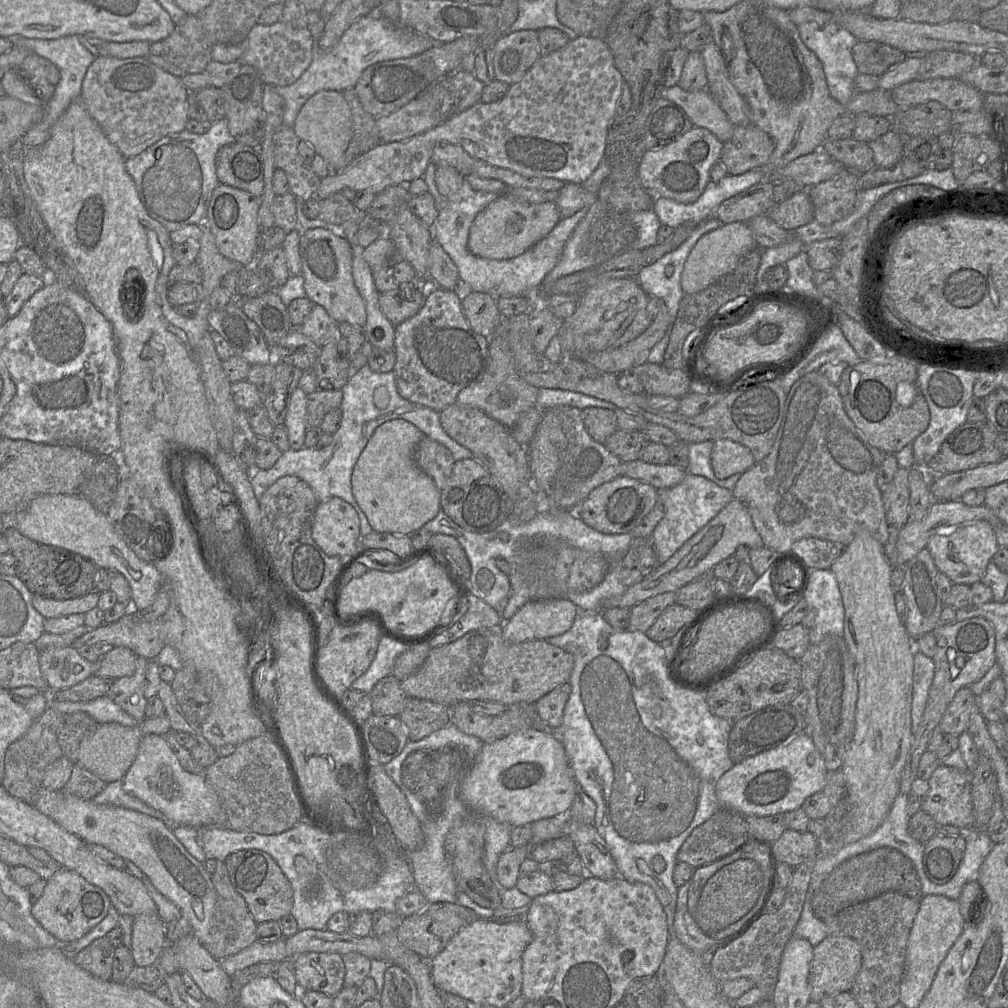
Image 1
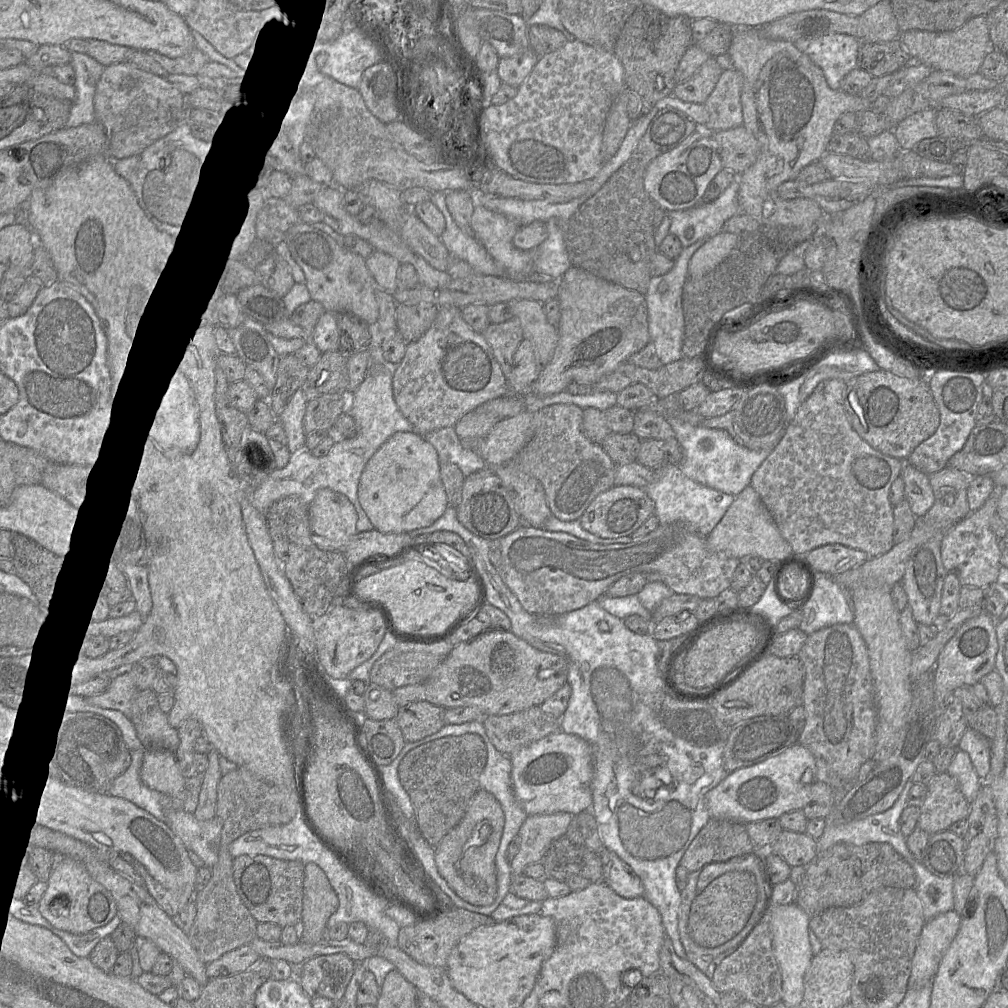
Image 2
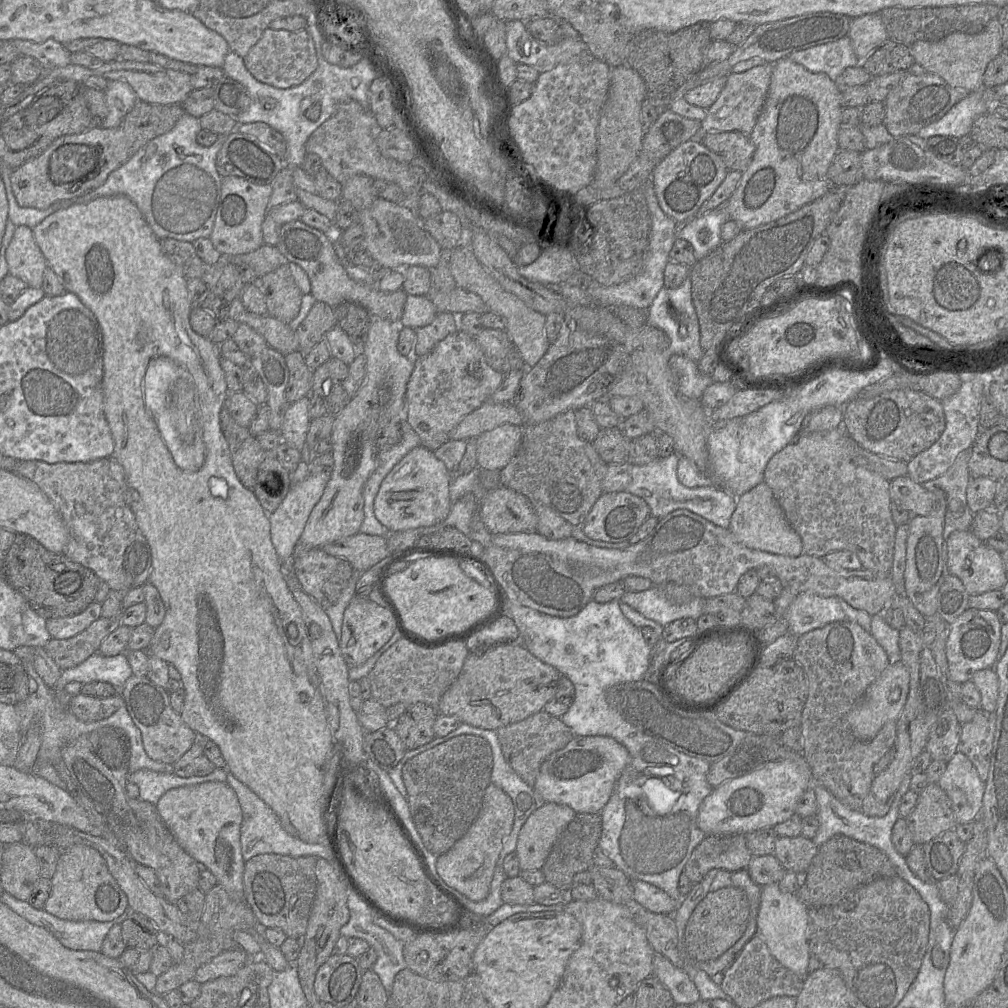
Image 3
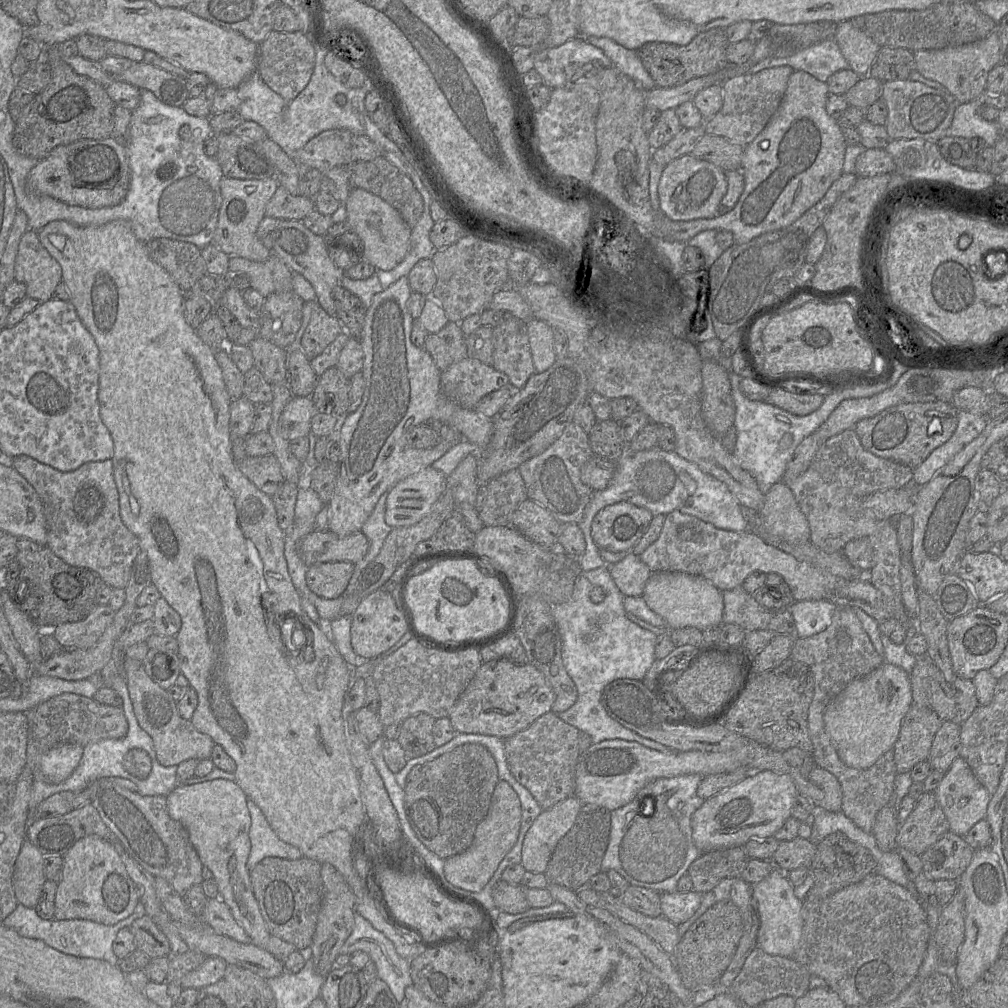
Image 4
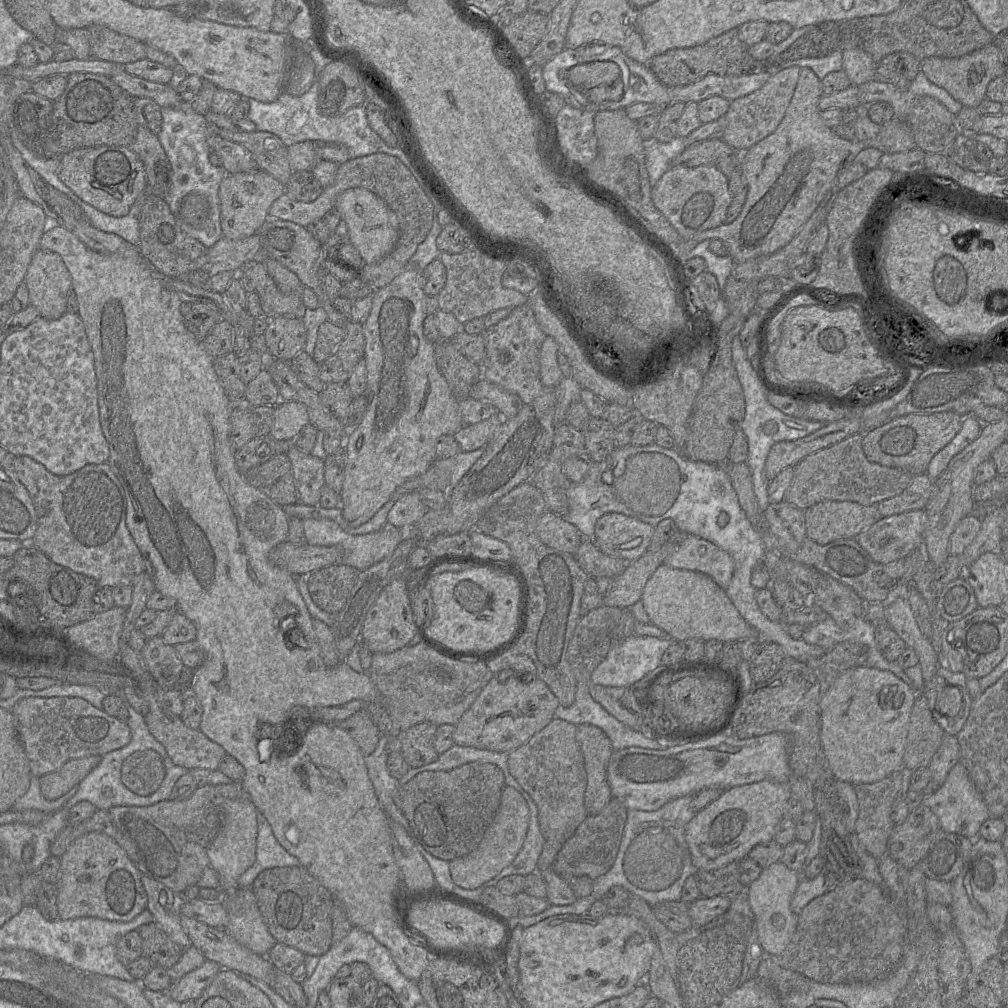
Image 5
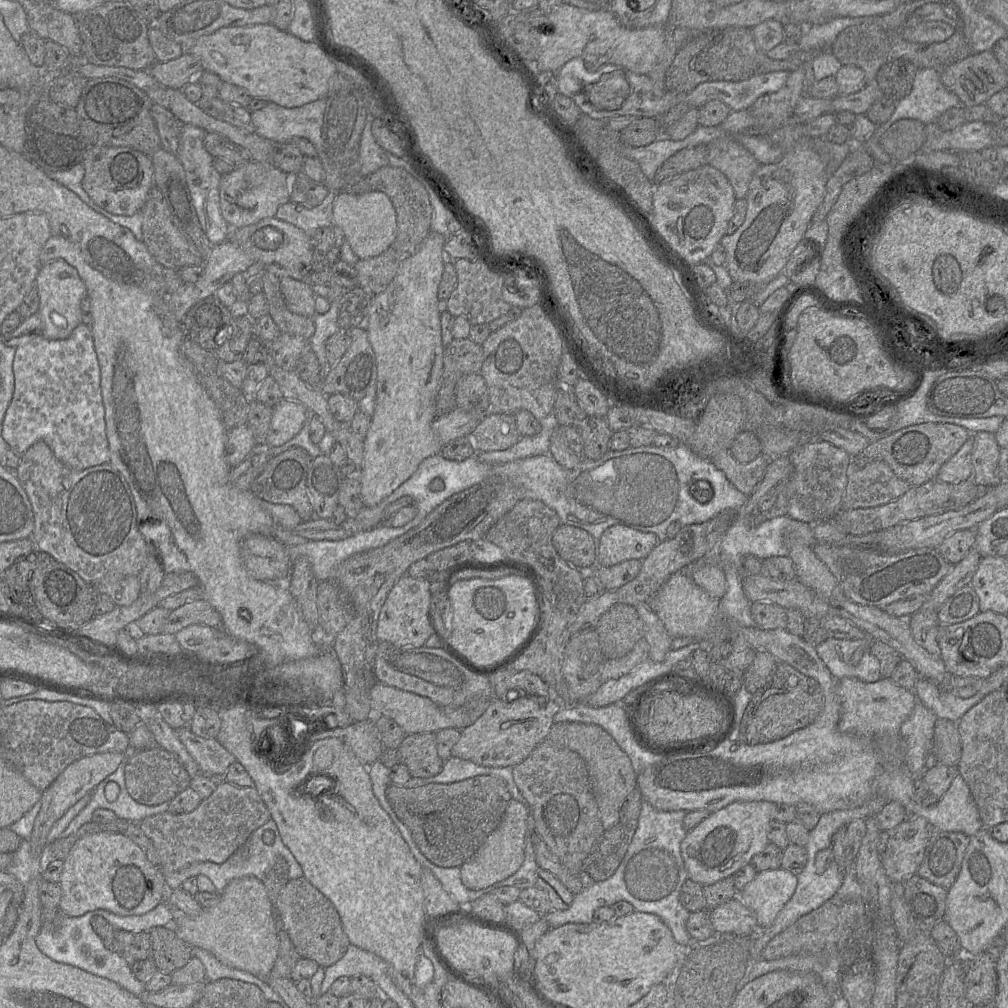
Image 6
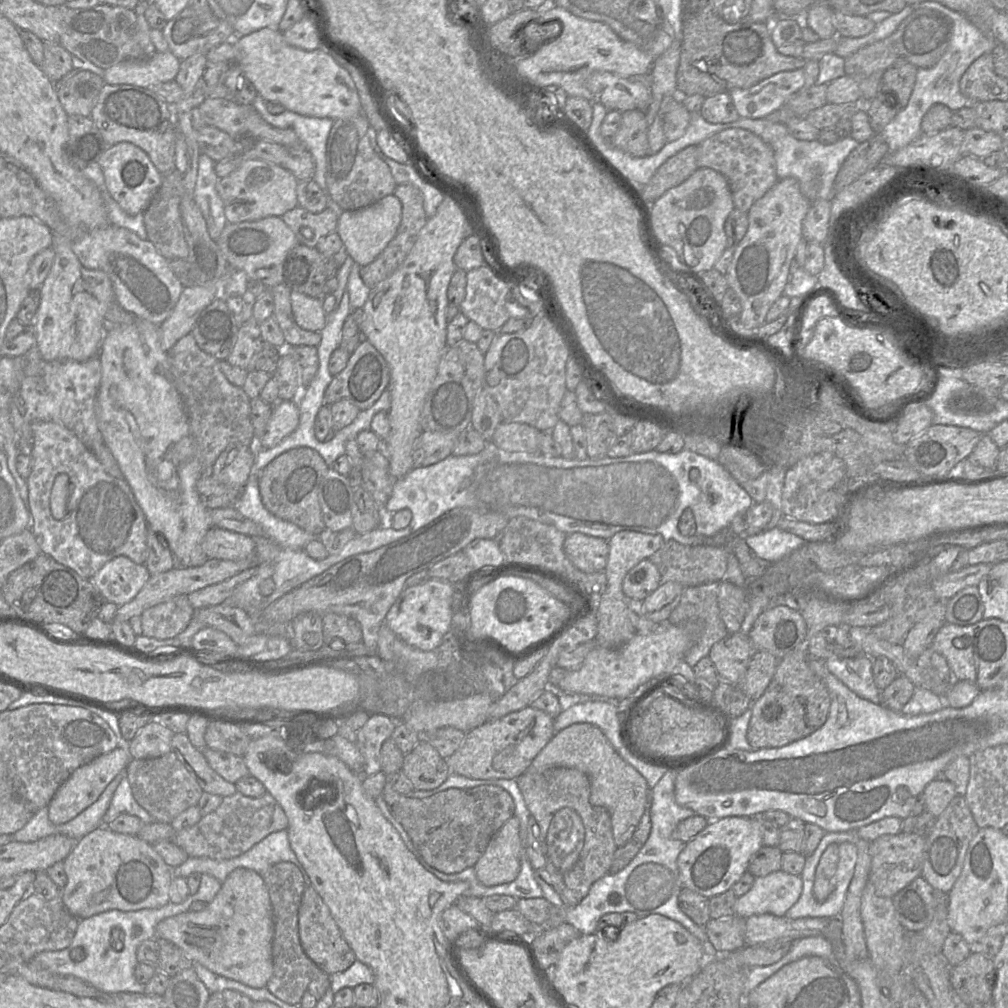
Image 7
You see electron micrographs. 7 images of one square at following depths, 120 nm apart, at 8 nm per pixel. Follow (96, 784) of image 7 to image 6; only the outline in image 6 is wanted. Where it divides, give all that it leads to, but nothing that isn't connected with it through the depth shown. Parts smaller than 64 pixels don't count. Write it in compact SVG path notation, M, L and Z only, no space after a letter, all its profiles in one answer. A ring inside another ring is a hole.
M105 752L80 758L68 765L42 792L41 810L29 839L32 856L40 858L53 825L80 799L89 795L106 777L114 773L124 757L123 752Z

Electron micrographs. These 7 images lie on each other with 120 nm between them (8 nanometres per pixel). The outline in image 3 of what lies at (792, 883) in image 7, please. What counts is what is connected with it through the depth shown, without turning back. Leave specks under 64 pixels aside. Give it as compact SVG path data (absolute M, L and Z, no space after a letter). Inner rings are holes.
M778 883L762 887L757 917L757 935L763 939L770 954L780 964L799 976L805 977L808 974L811 955L808 945L808 909L797 894L783 892Z

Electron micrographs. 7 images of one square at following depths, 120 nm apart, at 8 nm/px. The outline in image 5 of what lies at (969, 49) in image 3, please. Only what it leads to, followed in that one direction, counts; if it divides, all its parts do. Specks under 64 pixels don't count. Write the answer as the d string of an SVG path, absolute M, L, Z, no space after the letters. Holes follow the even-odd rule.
M994 43L958 58L924 58L920 60L920 69L932 83L945 89L963 106L973 108L986 98L988 84L1005 74L1000 50Z

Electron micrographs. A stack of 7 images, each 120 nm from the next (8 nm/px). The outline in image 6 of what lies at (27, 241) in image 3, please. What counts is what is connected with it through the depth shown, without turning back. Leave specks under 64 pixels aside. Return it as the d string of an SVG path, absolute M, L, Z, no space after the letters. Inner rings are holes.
M54 260L41 265L35 280L39 295L38 314L42 319L42 333L48 340L68 338L83 322L89 322L87 289L77 270L64 260Z

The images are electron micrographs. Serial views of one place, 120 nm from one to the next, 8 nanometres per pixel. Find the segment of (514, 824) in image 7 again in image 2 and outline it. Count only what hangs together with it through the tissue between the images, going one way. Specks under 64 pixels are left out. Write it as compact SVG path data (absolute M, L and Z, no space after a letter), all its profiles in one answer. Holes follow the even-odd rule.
M479 789L472 797L461 821L435 847L435 863L440 876L464 901L475 906L491 905L497 895L495 857L505 816L493 794Z

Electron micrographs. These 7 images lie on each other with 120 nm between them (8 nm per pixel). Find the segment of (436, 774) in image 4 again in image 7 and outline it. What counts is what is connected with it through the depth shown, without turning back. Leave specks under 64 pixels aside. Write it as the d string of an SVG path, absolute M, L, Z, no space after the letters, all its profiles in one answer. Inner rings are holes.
M387 780L382 796L424 860L445 874L473 867L494 834L515 814L511 795L496 785L450 788L430 797L414 798L395 791Z

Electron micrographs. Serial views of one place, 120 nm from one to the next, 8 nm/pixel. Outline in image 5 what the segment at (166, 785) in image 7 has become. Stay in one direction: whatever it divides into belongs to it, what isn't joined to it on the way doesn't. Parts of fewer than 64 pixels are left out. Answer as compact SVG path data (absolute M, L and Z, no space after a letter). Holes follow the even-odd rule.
M153 750L136 751L125 759L121 769L123 784L139 796L150 796L161 785L165 767L161 756Z

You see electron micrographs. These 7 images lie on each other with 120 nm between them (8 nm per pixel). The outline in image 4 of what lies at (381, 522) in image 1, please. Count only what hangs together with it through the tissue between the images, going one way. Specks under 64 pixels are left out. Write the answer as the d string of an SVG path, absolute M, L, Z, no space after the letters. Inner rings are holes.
M432 466L399 481L387 492L386 523L401 527L419 522L445 491L446 482L447 477Z

